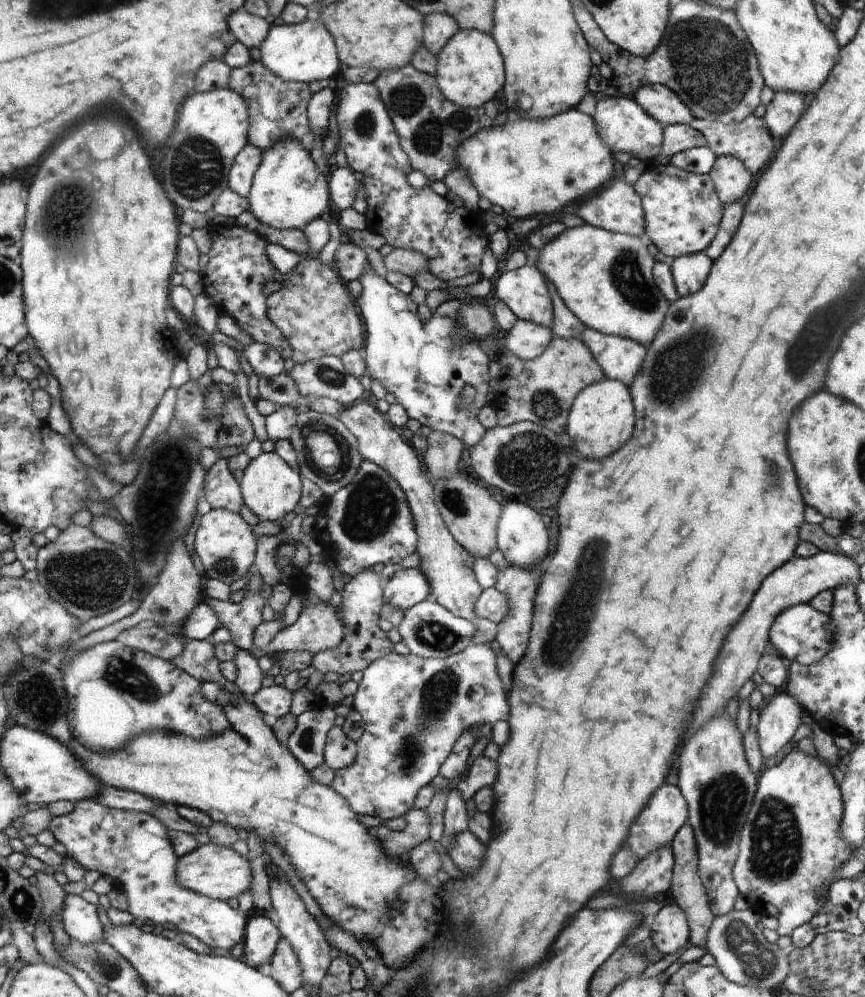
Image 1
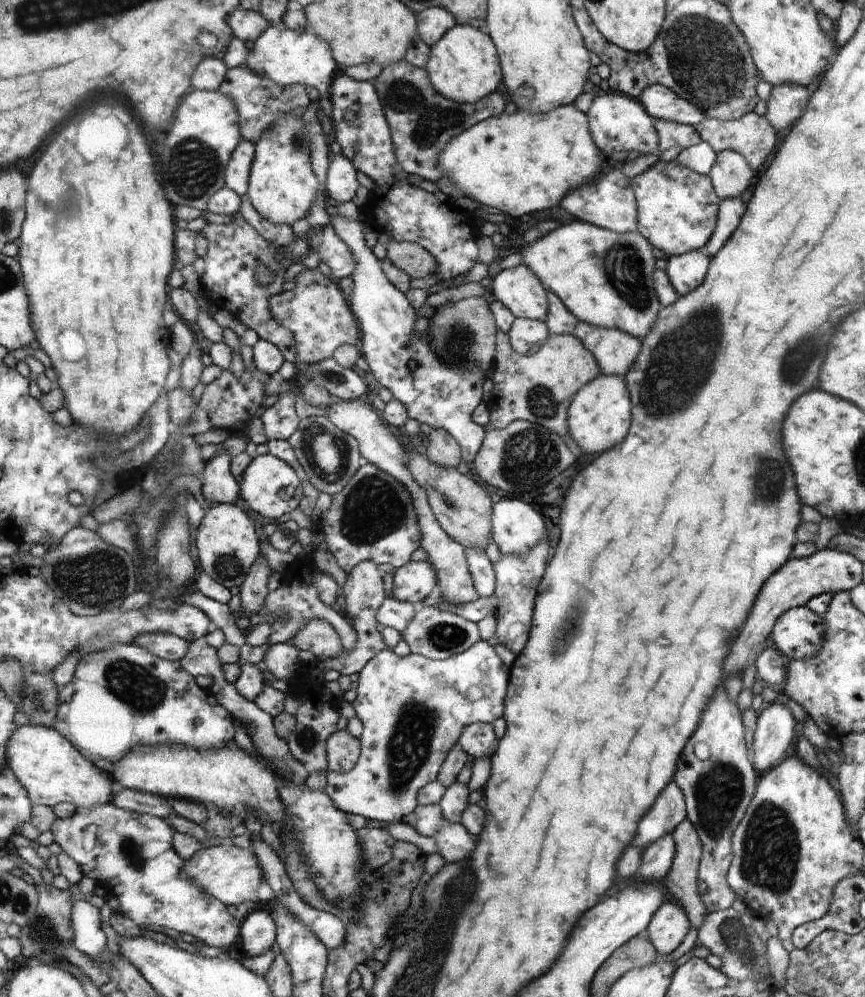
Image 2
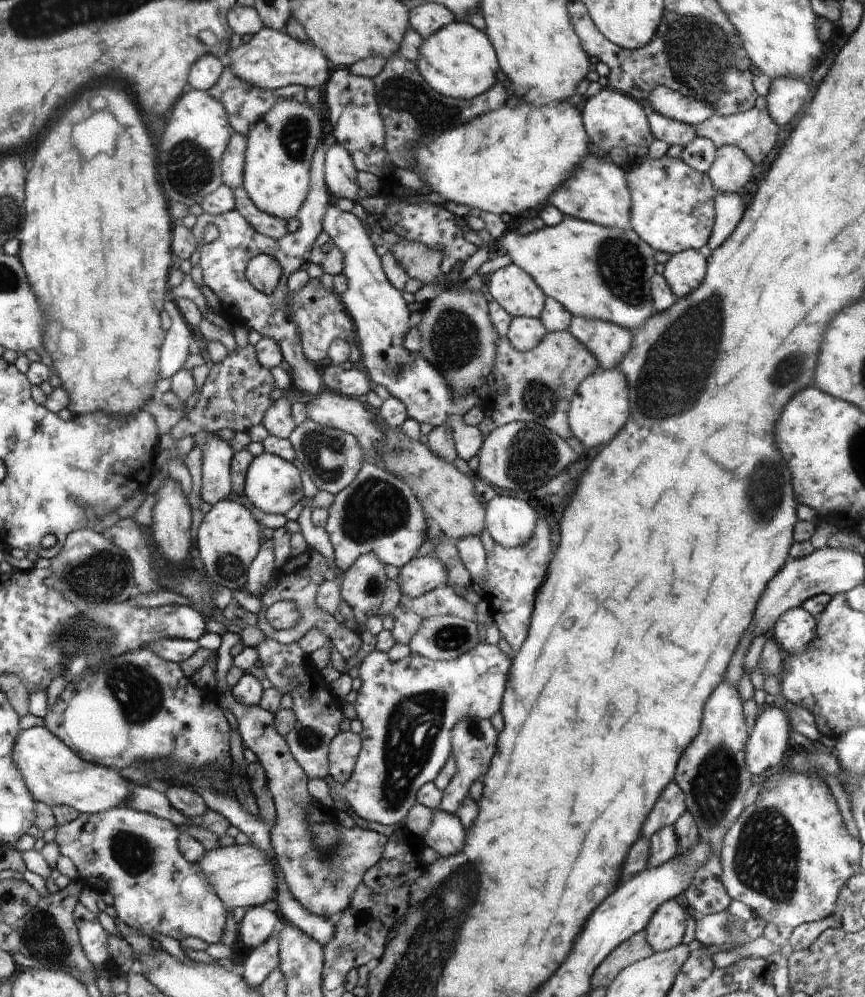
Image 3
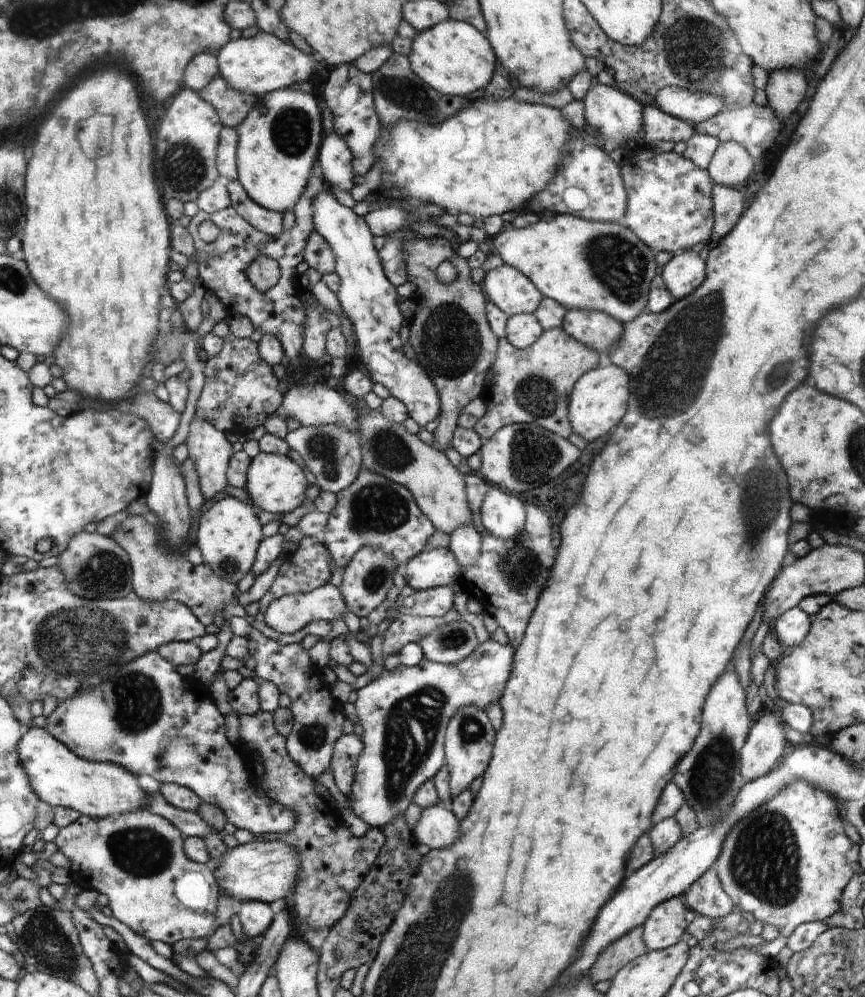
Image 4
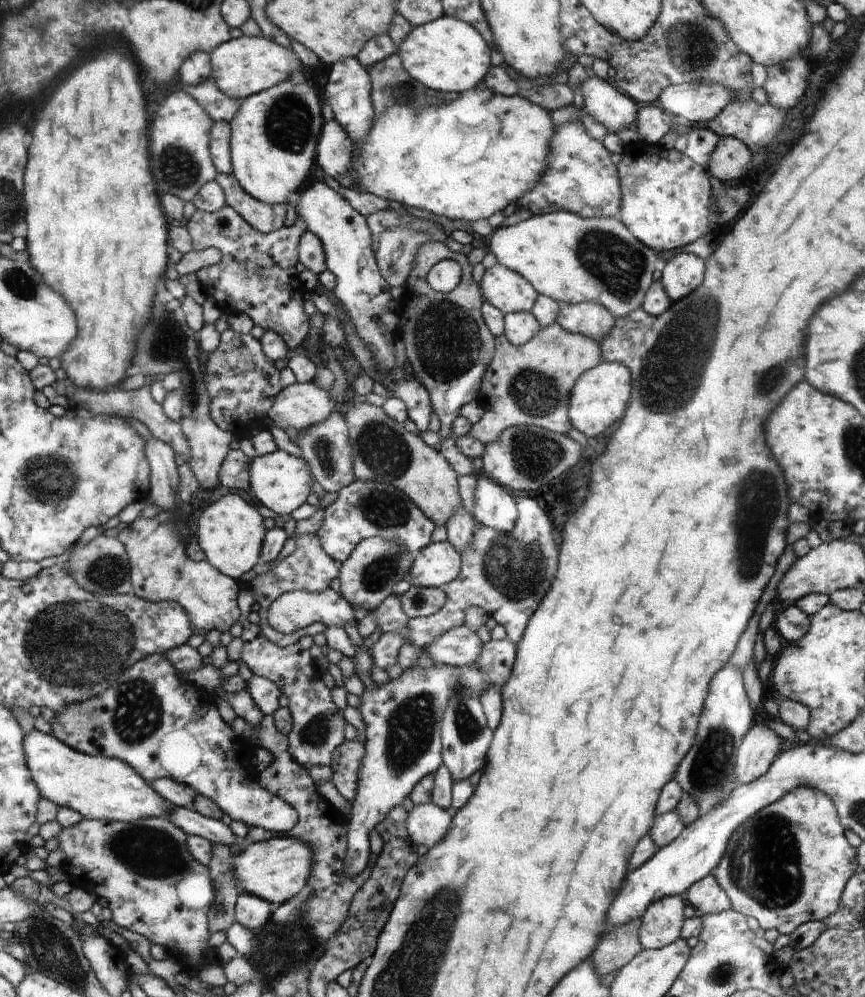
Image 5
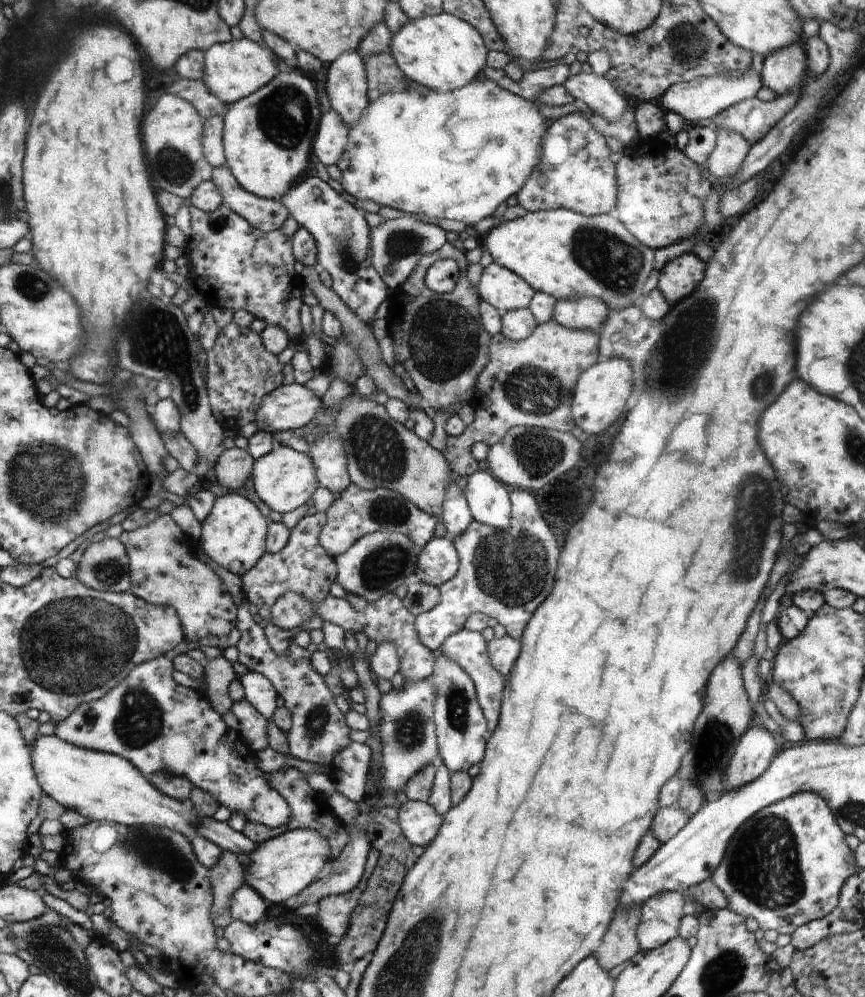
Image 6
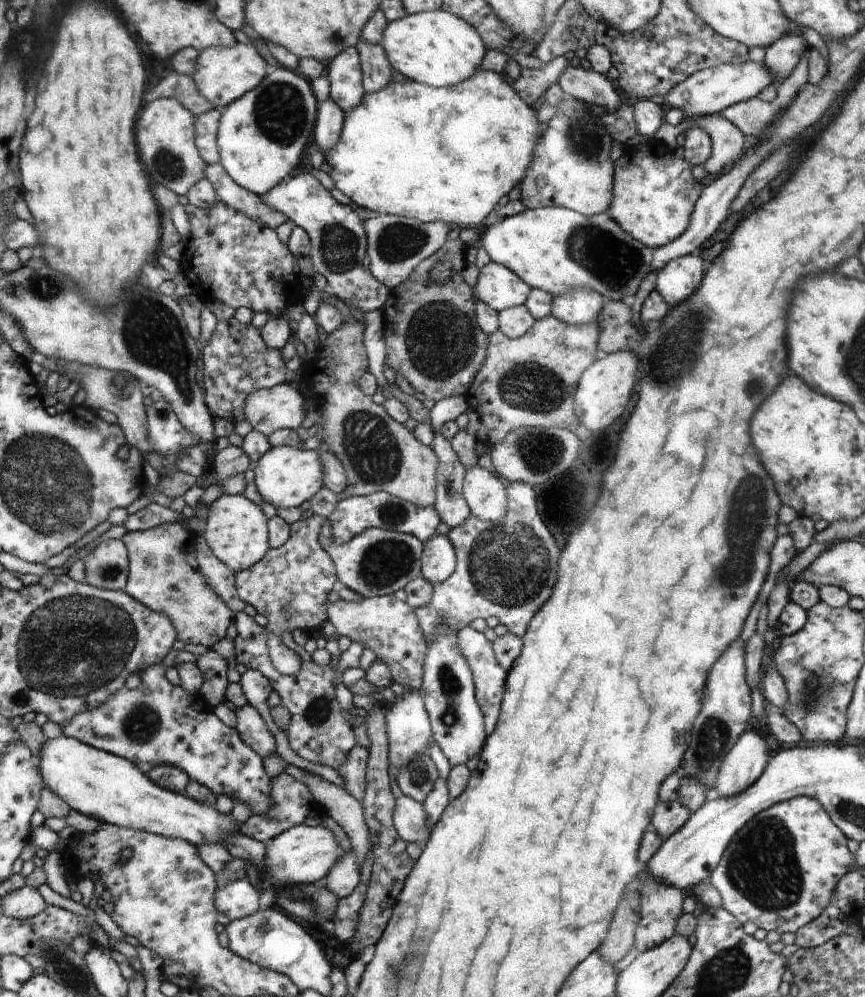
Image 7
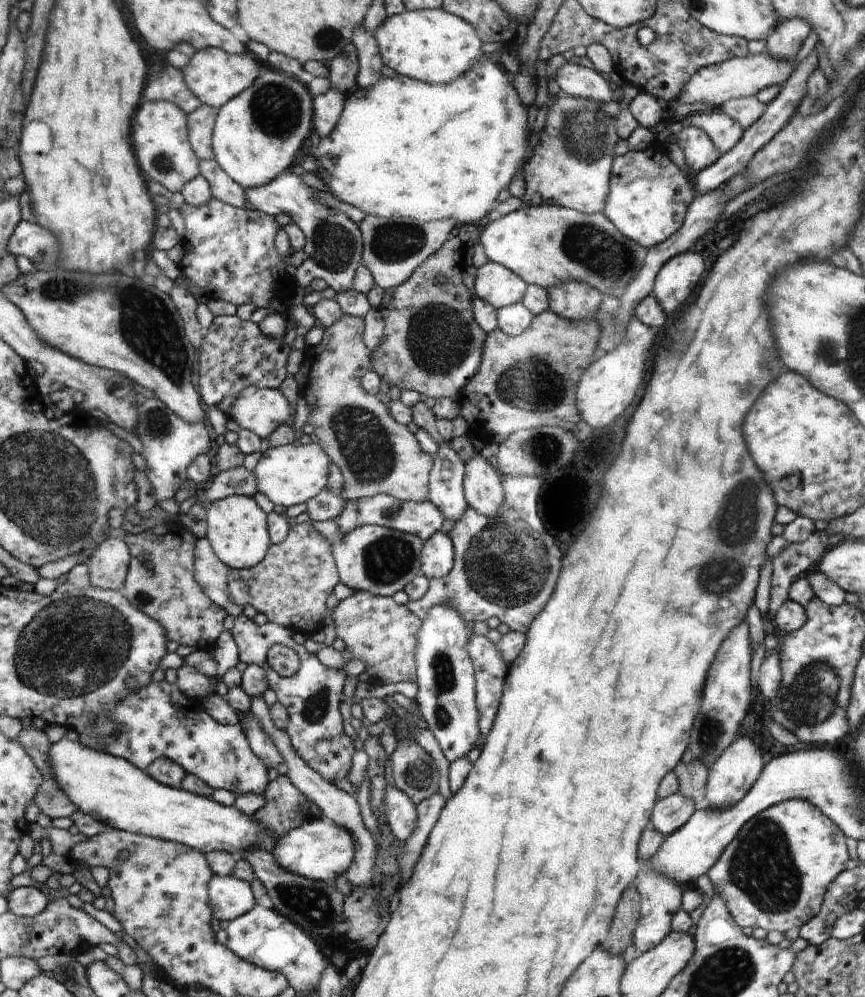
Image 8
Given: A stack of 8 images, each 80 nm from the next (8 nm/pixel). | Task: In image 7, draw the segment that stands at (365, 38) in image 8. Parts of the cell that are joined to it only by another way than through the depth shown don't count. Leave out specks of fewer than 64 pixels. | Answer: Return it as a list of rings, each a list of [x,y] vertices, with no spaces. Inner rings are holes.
[[[359,40],[357,51],[360,53],[365,92],[375,93],[388,87],[392,80],[392,68],[385,49]]]

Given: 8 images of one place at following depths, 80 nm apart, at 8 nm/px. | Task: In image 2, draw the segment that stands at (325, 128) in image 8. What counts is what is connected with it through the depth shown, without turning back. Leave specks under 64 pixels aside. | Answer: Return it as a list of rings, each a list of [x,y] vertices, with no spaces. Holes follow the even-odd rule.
[[[330,155],[327,177],[324,179],[326,194],[331,202],[340,204],[352,201],[358,190],[357,170],[344,155]]]

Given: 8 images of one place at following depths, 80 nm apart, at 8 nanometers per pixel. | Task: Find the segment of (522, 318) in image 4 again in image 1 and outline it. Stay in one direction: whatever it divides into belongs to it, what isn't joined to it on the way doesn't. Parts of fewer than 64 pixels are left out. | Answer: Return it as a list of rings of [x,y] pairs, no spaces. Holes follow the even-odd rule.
[[[518,319],[505,336],[505,347],[522,360],[537,359],[553,340],[553,333],[548,327]]]

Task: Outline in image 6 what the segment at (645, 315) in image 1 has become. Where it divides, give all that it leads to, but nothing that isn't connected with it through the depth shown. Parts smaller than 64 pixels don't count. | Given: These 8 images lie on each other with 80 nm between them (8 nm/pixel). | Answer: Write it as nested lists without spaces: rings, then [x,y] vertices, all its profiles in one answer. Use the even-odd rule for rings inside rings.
[[[565,208],[527,212],[522,218],[494,226],[478,241],[492,255],[494,263],[517,273],[533,285],[537,293],[546,293],[555,299],[599,298],[617,311],[634,305],[642,294],[642,286],[648,280],[650,270],[654,268],[655,250],[642,244],[613,214],[587,217]]]

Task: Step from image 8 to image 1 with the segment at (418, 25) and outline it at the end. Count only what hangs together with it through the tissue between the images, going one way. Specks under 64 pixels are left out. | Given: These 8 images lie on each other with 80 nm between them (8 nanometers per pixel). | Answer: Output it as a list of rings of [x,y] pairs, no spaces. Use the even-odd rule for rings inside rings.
[[[462,29],[449,40],[437,58],[437,83],[444,95],[462,107],[482,107],[502,90],[504,67],[500,48],[493,36],[476,29]]]

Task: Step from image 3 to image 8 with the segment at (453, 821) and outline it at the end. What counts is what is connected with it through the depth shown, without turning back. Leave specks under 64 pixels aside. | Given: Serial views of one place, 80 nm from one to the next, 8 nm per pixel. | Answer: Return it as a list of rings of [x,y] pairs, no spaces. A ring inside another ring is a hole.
[[[389,785],[385,788],[384,804],[392,832],[400,842],[406,841],[417,823],[416,805],[402,791]]]

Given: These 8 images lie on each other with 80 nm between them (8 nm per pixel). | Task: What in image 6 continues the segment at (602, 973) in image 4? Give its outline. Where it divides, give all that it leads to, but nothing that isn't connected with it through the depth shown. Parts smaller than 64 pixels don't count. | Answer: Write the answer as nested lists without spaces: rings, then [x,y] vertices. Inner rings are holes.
[[[640,907],[620,908],[618,916],[613,917],[609,930],[605,932],[604,942],[594,954],[602,968],[611,970],[618,964],[628,962],[642,950],[637,939],[640,924]]]

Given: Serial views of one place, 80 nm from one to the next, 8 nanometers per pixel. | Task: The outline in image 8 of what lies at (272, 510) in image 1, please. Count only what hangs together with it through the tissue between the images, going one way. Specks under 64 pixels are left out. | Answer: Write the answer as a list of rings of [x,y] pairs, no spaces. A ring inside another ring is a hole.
[[[302,441],[270,447],[262,453],[253,470],[258,492],[268,496],[272,504],[294,506],[308,502],[327,485],[329,466],[332,461],[319,443]]]

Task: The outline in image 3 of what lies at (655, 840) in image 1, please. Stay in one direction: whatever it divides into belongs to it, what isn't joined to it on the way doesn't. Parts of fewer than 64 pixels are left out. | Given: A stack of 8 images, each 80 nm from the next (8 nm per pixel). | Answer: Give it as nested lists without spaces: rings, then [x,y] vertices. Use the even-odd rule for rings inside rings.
[[[670,784],[670,788],[665,790],[666,796],[662,796],[662,800],[658,800],[658,808],[653,809],[654,816],[650,816],[650,820],[646,820],[642,828],[641,836],[648,840],[660,828],[665,828],[670,824],[676,825],[688,808],[685,805],[685,793],[678,784]]]

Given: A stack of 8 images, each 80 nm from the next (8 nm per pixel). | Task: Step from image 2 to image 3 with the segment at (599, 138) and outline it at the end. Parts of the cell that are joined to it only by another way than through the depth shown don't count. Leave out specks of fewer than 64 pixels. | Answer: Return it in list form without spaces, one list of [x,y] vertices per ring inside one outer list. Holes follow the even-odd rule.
[[[602,88],[600,92],[586,100],[581,115],[589,141],[597,151],[613,151],[614,149],[624,151],[628,146],[646,148],[654,140],[642,106],[630,96],[620,94],[619,91]]]

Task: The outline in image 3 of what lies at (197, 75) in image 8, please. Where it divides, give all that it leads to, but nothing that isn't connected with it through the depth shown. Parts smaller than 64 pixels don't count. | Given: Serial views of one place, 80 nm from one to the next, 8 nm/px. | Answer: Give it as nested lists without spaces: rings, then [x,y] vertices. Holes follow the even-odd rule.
[[[266,27],[256,32],[248,43],[232,48],[225,65],[232,70],[234,76],[262,90],[276,90],[289,85],[319,88],[323,100],[324,88],[334,68],[325,52],[316,48],[310,41],[300,42],[288,36],[285,31],[276,32]]]

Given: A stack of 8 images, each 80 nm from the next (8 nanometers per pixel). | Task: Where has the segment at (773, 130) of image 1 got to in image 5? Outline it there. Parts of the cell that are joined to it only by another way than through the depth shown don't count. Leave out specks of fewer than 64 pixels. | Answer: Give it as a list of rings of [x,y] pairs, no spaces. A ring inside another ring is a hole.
[[[800,56],[767,67],[767,78],[763,88],[769,102],[783,111],[796,106],[798,98],[806,92],[808,74],[810,74],[808,63]]]

